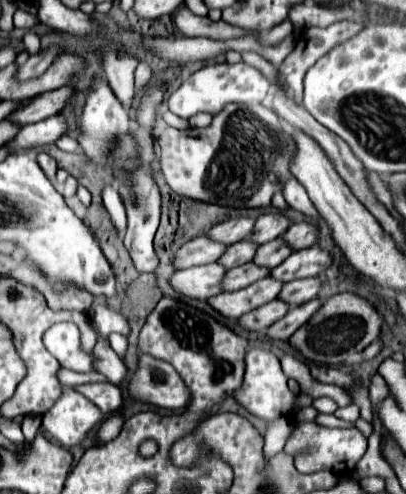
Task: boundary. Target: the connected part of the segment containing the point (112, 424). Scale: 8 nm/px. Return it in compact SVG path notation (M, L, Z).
M109 417L109 419L105 419L103 423L101 423L101 427L99 427L99 441L103 441L103 443L107 443L107 441L111 441L113 437L117 437L117 433L121 431L121 425L123 425L123 419L121 417Z

